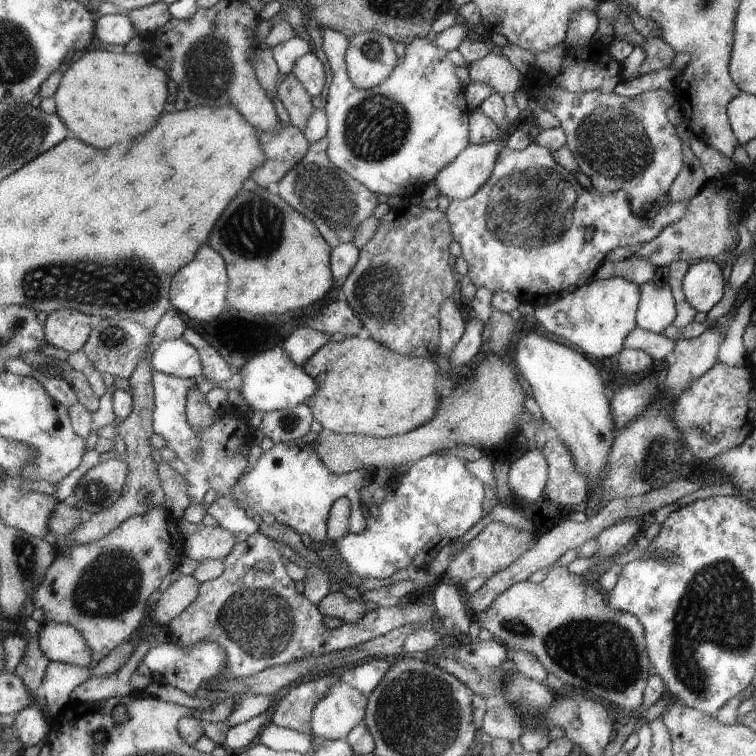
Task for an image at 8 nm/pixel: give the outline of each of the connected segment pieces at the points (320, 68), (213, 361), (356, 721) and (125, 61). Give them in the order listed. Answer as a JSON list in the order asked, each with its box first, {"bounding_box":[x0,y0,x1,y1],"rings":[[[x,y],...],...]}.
[{"bounding_box":[291,51,326,96],"rings":[[[309,51],[303,56],[297,58],[291,71],[305,87],[308,94],[320,96],[326,88],[326,70],[324,64],[316,58],[314,52]]]},{"bounding_box":[181,327,234,383],"rings":[[[186,327],[181,337],[187,340],[198,351],[202,365],[202,376],[212,381],[217,381],[217,383],[232,378],[234,372],[232,372],[231,368],[224,362],[224,359],[218,354],[218,351],[212,348],[200,334]]]},{"bounding_box":[311,678,366,740],"rings":[[[339,678],[314,707],[311,732],[320,740],[346,740],[347,734],[364,720],[364,708],[366,696],[352,690],[347,679]]]},{"bounding_box":[55,50,169,148],"rings":[[[90,50],[84,52],[82,57],[74,62],[68,70],[64,71],[56,93],[55,113],[67,125],[71,136],[80,138],[92,146],[110,148],[110,140],[124,142],[148,132],[158,116],[164,112],[164,104],[168,98],[169,84],[166,84],[166,74],[160,67],[156,68],[146,54],[116,53],[108,50]]]}]

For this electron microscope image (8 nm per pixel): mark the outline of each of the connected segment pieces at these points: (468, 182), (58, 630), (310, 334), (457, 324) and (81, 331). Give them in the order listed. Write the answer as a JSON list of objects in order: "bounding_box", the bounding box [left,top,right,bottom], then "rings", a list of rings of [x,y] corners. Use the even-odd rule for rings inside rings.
[{"bounding_box":[435,139,504,202],"rings":[[[498,139],[483,145],[468,145],[435,178],[439,196],[446,196],[451,202],[470,198],[486,184],[503,146],[504,142]]]},{"bounding_box":[37,623,91,666],"rings":[[[46,623],[37,634],[41,651],[52,661],[91,666],[91,647],[76,627],[68,623]]]},{"bounding_box":[282,326,329,365],"rings":[[[308,326],[300,327],[285,338],[282,347],[294,362],[303,365],[329,342],[329,337],[326,333],[315,331]]]},{"bounding_box":[439,297,467,356],"rings":[[[452,297],[443,302],[443,306],[440,309],[440,322],[442,338],[439,354],[444,353],[450,356],[455,346],[462,340],[467,326]]]},{"bounding_box":[45,309,96,354],"rings":[[[58,309],[47,316],[45,339],[69,354],[78,353],[87,344],[94,332],[96,318],[92,315],[80,314],[76,310]]]}]

